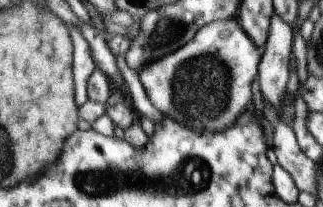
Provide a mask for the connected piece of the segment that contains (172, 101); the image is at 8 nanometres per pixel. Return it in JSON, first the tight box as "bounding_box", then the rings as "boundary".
{"bounding_box":[138,18,261,132],"boundary":[[[236,18],[216,20],[203,26],[188,44],[172,54],[166,54],[153,64],[148,64],[138,75],[148,99],[163,115],[194,128],[196,132],[220,132],[235,124],[250,106],[250,84],[256,78],[261,51],[261,46],[257,46],[240,28]]]}

